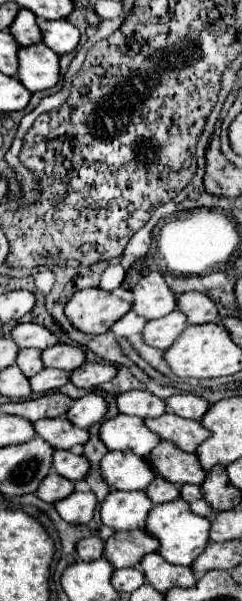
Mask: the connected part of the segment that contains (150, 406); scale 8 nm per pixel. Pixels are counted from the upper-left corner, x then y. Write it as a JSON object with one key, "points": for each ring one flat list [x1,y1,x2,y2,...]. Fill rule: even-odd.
{"points":[[126,391,126,393,118,395,116,405,118,405,118,413,134,415,140,419,160,417,166,413,164,401,148,391]]}

